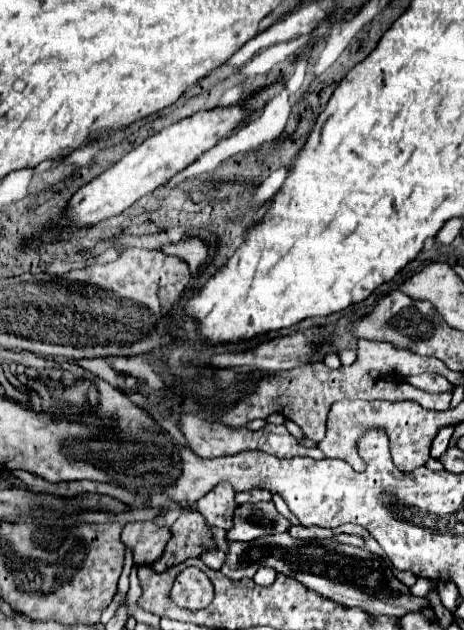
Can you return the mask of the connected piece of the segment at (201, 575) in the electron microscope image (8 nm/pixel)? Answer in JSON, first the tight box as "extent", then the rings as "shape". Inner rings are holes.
{"extent":[169,566,213,608],"shape":[[[191,566],[177,574],[169,598],[181,608],[205,608],[213,600],[213,584],[205,576],[205,572]]]}

